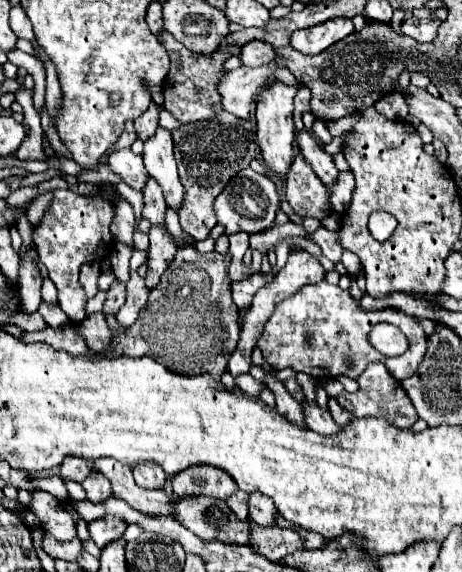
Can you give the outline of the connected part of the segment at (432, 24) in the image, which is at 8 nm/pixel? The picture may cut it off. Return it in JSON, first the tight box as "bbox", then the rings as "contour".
{"bbox":[400,16,440,42],"contour":[[[410,16],[410,18],[402,20],[400,30],[402,30],[404,34],[412,36],[412,38],[414,38],[414,40],[418,40],[418,42],[432,42],[432,40],[436,38],[438,26],[440,26],[440,20]]]}

